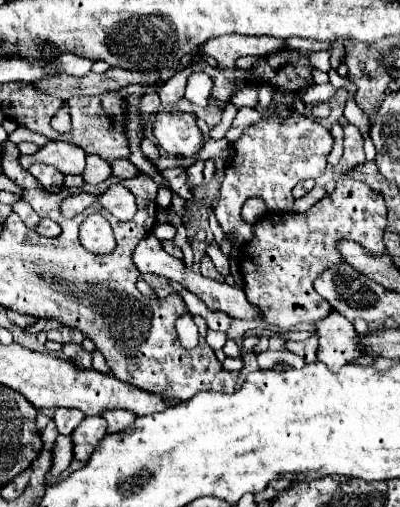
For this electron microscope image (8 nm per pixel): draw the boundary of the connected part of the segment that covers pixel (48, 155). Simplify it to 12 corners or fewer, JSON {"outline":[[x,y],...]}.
{"outline":[[51,141],[35,155],[21,155],[23,169],[35,161],[63,175],[81,175],[85,151],[75,143]]}

